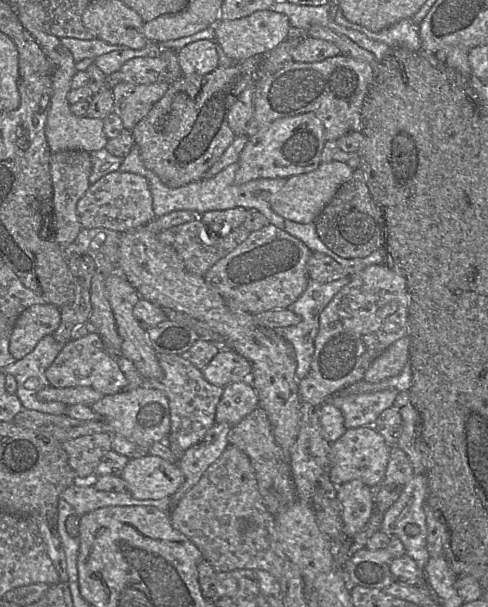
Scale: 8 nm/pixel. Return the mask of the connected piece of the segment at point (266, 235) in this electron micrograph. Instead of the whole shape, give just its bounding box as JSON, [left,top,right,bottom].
[205,224,312,314]

